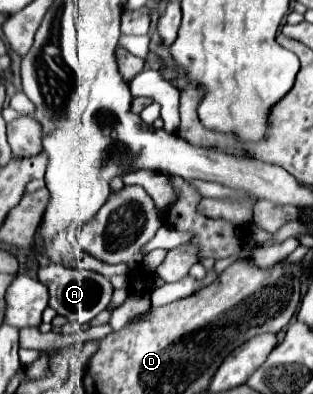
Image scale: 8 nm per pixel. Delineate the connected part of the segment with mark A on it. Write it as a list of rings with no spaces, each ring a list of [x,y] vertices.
[[[55,263],[39,267],[37,279],[49,289],[49,307],[79,325],[89,323],[95,315],[105,311],[107,307],[97,307],[97,303],[109,301],[109,297],[113,293],[113,287],[107,283],[107,279],[103,275],[93,273],[93,271],[79,271],[79,269],[71,269],[71,267],[63,267],[63,265],[55,265]]]

